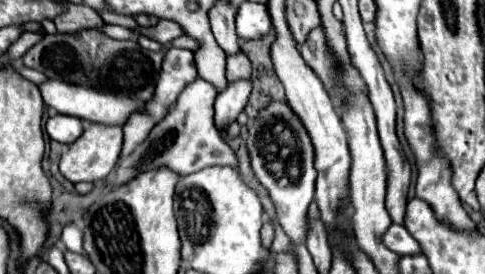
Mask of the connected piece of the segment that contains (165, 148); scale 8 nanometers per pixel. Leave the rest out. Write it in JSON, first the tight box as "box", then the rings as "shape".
{"box":[113,76,239,188],"shape":[[[197,76],[189,84],[189,88],[185,88],[179,94],[171,112],[167,112],[167,116],[151,130],[149,138],[141,146],[137,146],[137,150],[131,156],[121,160],[119,168],[115,170],[117,180],[115,180],[113,188],[129,182],[133,176],[137,176],[145,170],[159,168],[159,166],[169,166],[171,170],[179,172],[181,176],[199,172],[201,168],[207,168],[207,166],[239,168],[237,154],[221,138],[221,132],[217,132],[217,128],[213,124],[213,102],[215,102],[215,98],[217,98],[217,88],[213,84],[209,84],[207,80],[203,80],[201,76]]]}

